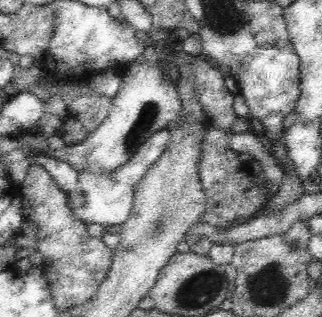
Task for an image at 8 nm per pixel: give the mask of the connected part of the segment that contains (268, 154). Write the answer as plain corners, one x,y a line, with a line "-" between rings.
251,129
243,133
232,133
230,146
235,153
249,153
252,157
257,160
265,169
267,169
266,179
279,179
283,177
283,170
275,162
275,155
272,151
269,151
263,145
263,142
254,135

